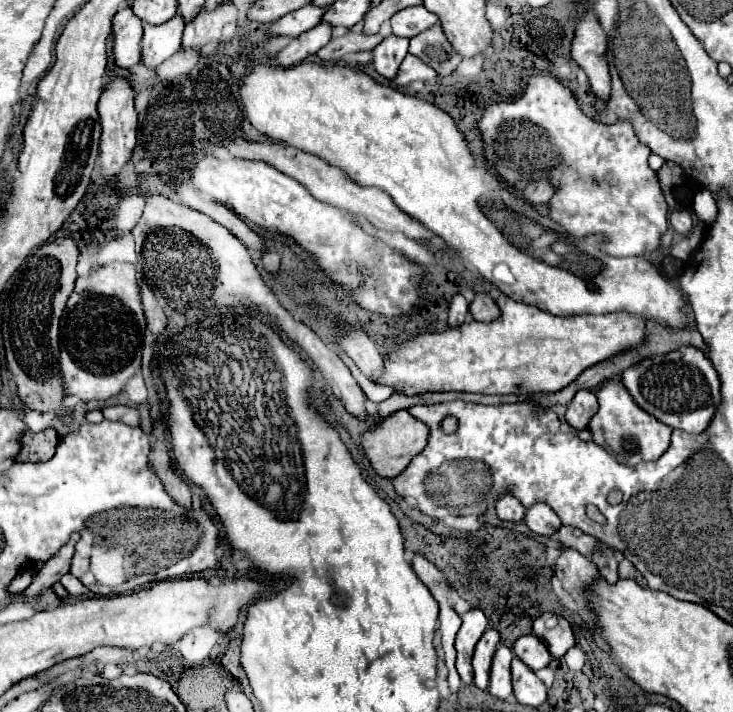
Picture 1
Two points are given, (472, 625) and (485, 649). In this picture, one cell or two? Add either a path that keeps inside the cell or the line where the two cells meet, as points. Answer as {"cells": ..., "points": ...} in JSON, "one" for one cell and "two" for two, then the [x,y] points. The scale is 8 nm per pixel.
{"cells":"two","points":[[474,683],[472,659],[475,646],[486,632],[486,629],[489,628]]}

